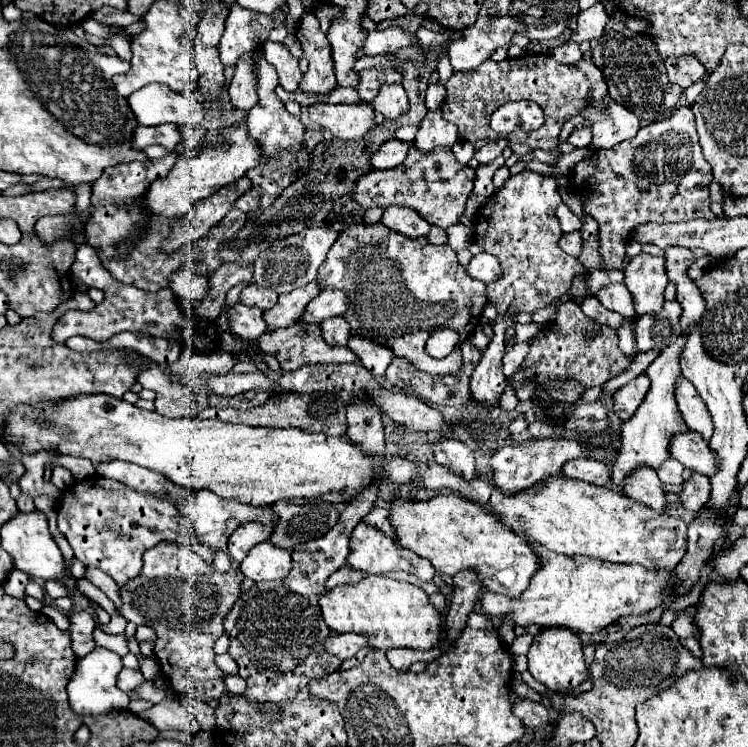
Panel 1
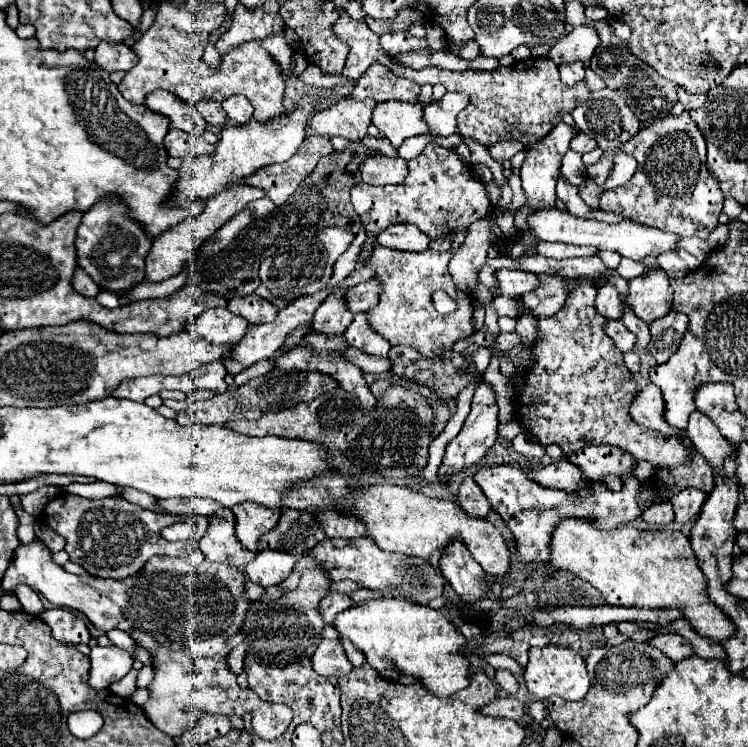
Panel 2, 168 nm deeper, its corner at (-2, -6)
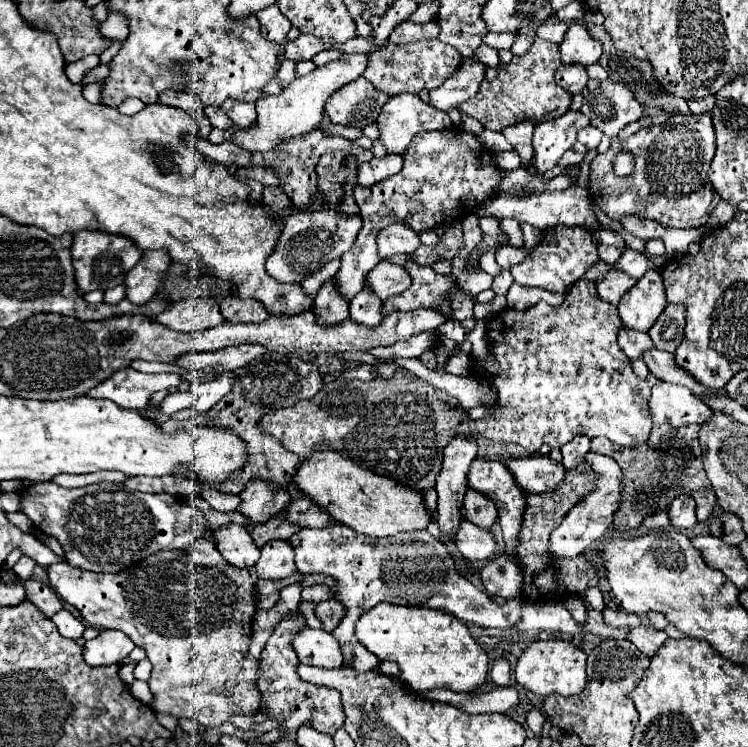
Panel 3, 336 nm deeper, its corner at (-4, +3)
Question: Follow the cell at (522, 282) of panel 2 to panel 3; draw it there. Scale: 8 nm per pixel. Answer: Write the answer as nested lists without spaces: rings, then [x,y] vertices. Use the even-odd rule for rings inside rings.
[[[553,226],[551,230],[543,230],[543,236],[541,236],[541,242],[537,244],[537,250],[533,250],[523,262],[519,262],[517,266],[513,266],[511,274],[513,274],[515,282],[521,284],[521,286],[539,286],[543,290],[565,294],[597,262],[599,262],[597,246],[593,244],[593,234],[589,230],[585,230],[581,226]]]

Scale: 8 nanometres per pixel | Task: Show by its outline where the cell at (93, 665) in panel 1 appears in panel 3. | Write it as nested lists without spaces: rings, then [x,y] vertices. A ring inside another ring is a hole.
[[[101,630],[97,638],[87,640],[83,646],[83,658],[91,666],[121,664],[135,648],[133,640],[119,630]]]

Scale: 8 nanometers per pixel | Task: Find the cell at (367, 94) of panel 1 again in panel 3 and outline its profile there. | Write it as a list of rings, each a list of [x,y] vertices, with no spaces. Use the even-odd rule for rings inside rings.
[[[421,40],[421,42],[413,42],[413,44],[385,44],[381,50],[371,54],[371,62],[367,66],[367,70],[363,72],[363,76],[373,82],[373,86],[377,90],[383,90],[389,96],[397,96],[403,92],[409,94],[419,94],[421,90],[433,90],[437,86],[441,86],[459,66],[461,62],[461,54],[435,40]]]

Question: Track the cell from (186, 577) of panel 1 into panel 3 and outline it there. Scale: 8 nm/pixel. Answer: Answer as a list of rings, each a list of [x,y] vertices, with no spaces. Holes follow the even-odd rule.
[[[199,538],[199,540],[195,540],[191,546],[187,546],[183,550],[155,552],[147,560],[131,566],[131,572],[95,574],[95,572],[85,572],[85,570],[73,568],[73,566],[49,566],[47,576],[49,576],[49,586],[61,596],[61,600],[65,600],[67,604],[75,606],[81,612],[81,618],[85,622],[89,622],[91,626],[95,626],[99,630],[105,630],[105,628],[121,630],[135,642],[135,646],[139,646],[139,648],[143,648],[147,652],[147,658],[153,664],[153,672],[151,672],[151,678],[149,678],[149,688],[151,688],[151,694],[155,696],[153,706],[159,712],[167,712],[171,716],[175,716],[175,718],[187,716],[187,718],[191,718],[191,720],[195,720],[199,724],[213,722],[211,726],[221,726],[221,724],[229,722],[229,718],[233,714],[247,714],[247,716],[257,714],[259,704],[261,704],[261,690],[257,688],[259,662],[253,656],[249,656],[249,638],[251,638],[251,632],[253,632],[253,616],[255,616],[255,610],[257,610],[255,584],[253,584],[253,578],[251,578],[249,570],[233,568],[227,560],[223,560],[223,556],[219,554],[219,550],[217,550],[217,546],[215,546],[215,542],[211,538]]]

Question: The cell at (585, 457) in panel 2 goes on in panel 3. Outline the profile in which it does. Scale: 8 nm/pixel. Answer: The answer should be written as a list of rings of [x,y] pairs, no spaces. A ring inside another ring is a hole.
[[[575,436],[573,440],[569,440],[567,444],[561,446],[561,454],[563,454],[563,466],[567,470],[579,466],[585,458],[585,454],[589,452],[589,444],[591,440],[587,436]]]

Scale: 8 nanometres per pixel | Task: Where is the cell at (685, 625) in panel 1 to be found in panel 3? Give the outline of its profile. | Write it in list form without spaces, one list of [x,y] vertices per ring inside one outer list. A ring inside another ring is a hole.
[[[637,626],[637,628],[631,628],[631,630],[627,632],[627,640],[629,640],[631,644],[635,644],[635,646],[641,650],[641,654],[645,654],[645,656],[649,656],[649,658],[651,658],[651,654],[655,654],[655,650],[657,650],[667,638],[669,638],[669,636],[667,636],[663,630],[653,632],[649,626]]]

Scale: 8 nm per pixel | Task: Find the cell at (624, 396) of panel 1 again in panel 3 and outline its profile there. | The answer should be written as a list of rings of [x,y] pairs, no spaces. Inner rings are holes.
[[[657,382],[653,386],[649,410],[653,418],[653,432],[651,432],[653,446],[659,444],[653,442],[653,438],[663,438],[667,430],[675,426],[703,424],[713,414],[713,410],[709,406],[703,406],[703,402],[695,398],[691,390],[667,382]]]

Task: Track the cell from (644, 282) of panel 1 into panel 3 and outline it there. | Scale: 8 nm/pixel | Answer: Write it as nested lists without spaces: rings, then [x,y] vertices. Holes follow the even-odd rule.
[[[651,270],[643,278],[639,278],[637,284],[627,294],[623,294],[617,308],[623,328],[649,332],[649,328],[655,324],[665,306],[667,300],[665,300],[663,278],[659,272]]]

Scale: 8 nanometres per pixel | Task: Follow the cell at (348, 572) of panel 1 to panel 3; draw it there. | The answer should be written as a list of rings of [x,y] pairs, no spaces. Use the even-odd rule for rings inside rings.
[[[335,600],[319,602],[315,608],[315,616],[321,620],[323,630],[333,632],[335,626],[339,624],[339,618],[343,616],[343,606],[339,606],[339,602],[335,602]]]

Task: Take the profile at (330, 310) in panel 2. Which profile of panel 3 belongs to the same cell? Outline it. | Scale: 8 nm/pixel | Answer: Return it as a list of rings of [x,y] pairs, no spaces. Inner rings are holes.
[[[447,128],[437,132],[417,134],[403,154],[403,170],[387,182],[363,188],[355,186],[355,200],[361,208],[359,216],[363,228],[355,240],[355,246],[341,256],[341,268],[335,278],[339,278],[339,290],[351,300],[365,282],[365,276],[379,262],[375,242],[377,234],[393,222],[403,222],[415,232],[431,230],[439,224],[453,224],[461,216],[469,216],[475,206],[483,204],[491,194],[501,192],[501,180],[507,172],[495,164],[495,156],[485,144],[459,128]]]

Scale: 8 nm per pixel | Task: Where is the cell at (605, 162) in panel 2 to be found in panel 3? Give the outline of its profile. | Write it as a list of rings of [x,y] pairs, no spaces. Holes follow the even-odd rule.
[[[675,114],[663,124],[655,124],[649,128],[641,128],[627,140],[615,138],[611,142],[611,148],[605,154],[597,154],[591,160],[591,170],[589,170],[589,192],[593,196],[593,202],[597,208],[607,214],[609,218],[621,222],[625,216],[635,216],[635,218],[649,218],[659,222],[661,226],[667,228],[699,228],[705,226],[715,204],[719,202],[719,194],[713,192],[713,186],[707,178],[707,170],[711,164],[715,152],[715,130],[711,122],[711,114]],[[619,152],[629,152],[635,158],[635,168],[629,176],[617,176],[613,172],[613,158]]]

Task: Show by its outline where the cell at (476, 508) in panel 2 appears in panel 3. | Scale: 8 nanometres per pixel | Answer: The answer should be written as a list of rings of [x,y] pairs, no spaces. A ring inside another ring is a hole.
[[[467,490],[463,506],[465,506],[465,518],[469,522],[473,522],[483,530],[491,530],[491,526],[497,520],[497,510],[489,498],[483,498],[479,494],[473,494],[473,490]]]

